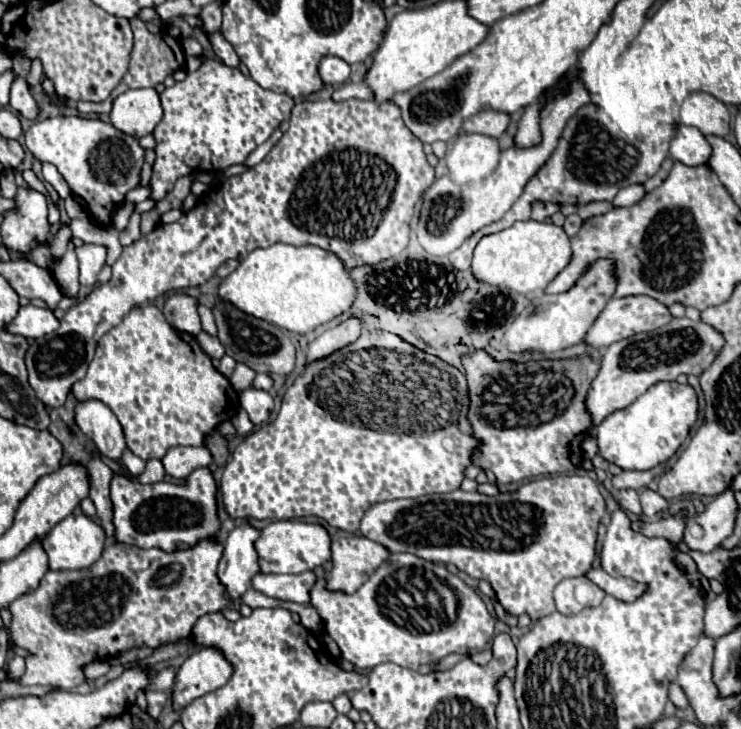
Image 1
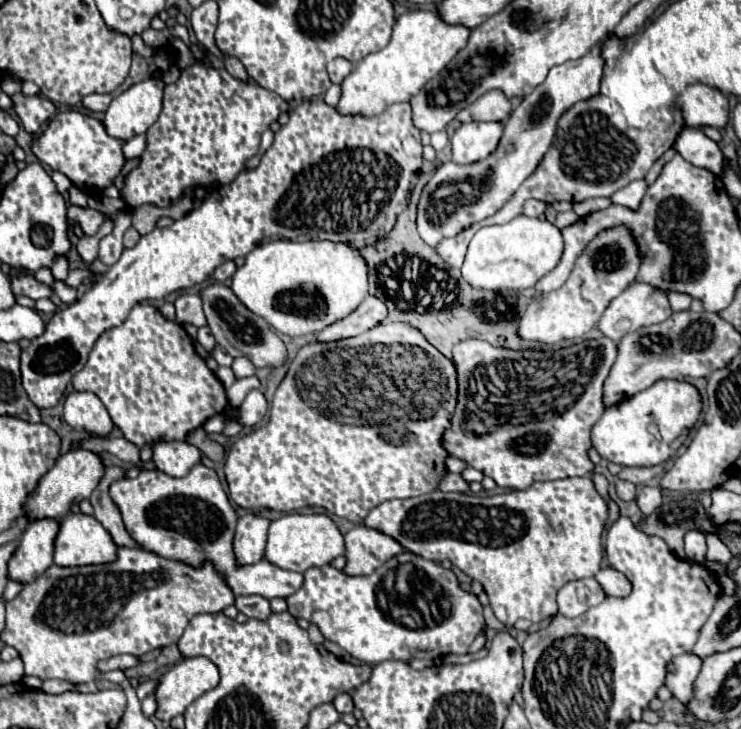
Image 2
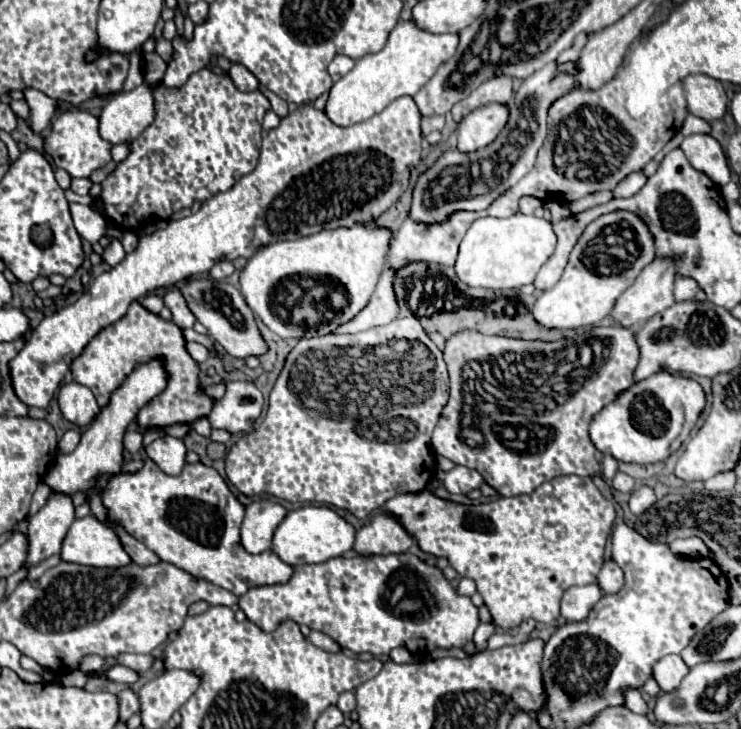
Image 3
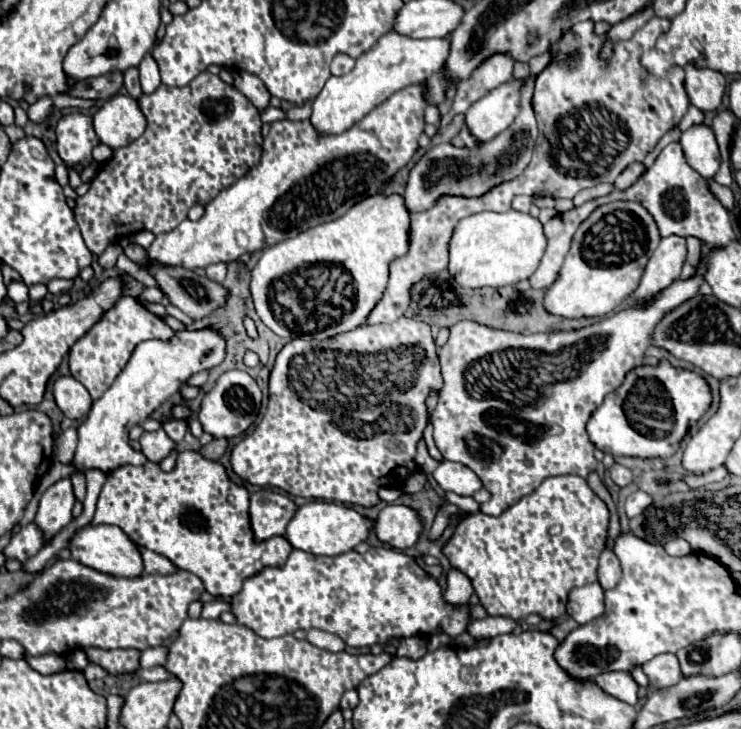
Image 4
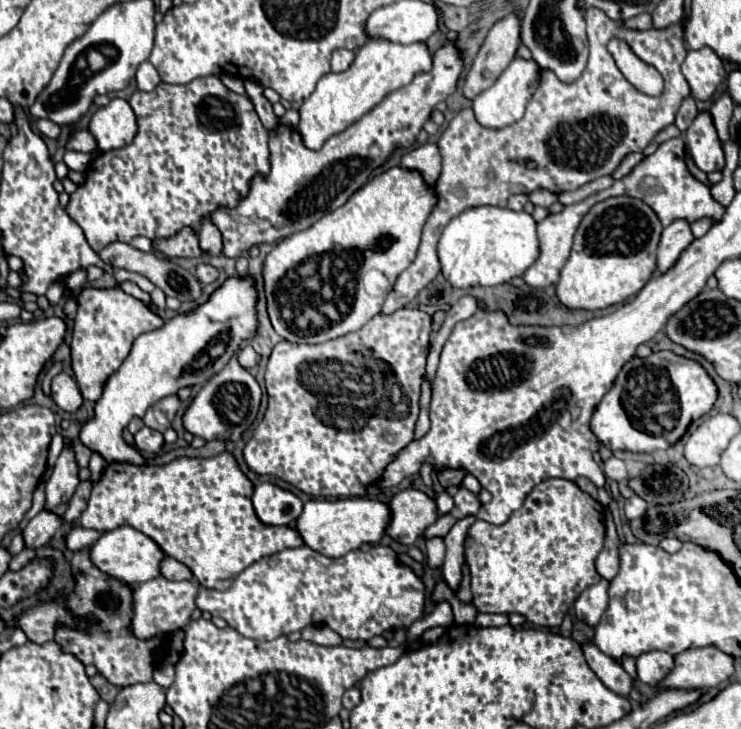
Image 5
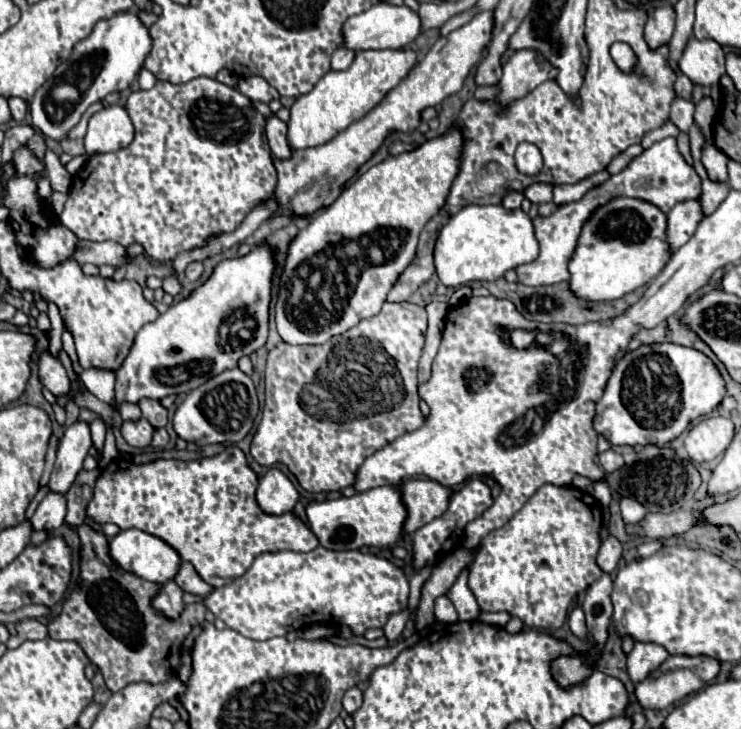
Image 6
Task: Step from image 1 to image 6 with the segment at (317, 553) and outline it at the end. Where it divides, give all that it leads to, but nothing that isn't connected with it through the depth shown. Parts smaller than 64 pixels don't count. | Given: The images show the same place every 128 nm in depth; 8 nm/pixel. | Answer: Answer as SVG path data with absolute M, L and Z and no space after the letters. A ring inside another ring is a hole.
M378 486L352 498L336 498L324 502L312 502L306 508L310 530L316 534L320 544L330 550L354 550L362 546L386 548L394 546L404 534L404 520L408 510L402 502L402 492L398 486Z

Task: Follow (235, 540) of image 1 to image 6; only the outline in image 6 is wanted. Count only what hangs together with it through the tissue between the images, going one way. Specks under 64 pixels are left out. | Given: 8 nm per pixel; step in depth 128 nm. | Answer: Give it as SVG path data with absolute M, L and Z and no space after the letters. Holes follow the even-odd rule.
M270 468L258 484L258 492L256 492L258 504L264 512L268 514L284 514L294 510L294 504L298 502L300 494L294 488L294 484L290 482L290 478L278 470L278 468Z

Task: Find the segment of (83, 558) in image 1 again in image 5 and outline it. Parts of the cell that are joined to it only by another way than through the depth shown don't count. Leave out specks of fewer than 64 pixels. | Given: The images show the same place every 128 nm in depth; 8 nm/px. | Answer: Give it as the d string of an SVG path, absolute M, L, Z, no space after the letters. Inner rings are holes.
M120 526L116 530L104 532L102 538L90 546L92 552L92 562L106 574L136 586L140 582L148 582L154 580L156 576L160 576L160 560L164 560L164 552L162 548L148 536L144 536L142 532L134 530L132 526Z

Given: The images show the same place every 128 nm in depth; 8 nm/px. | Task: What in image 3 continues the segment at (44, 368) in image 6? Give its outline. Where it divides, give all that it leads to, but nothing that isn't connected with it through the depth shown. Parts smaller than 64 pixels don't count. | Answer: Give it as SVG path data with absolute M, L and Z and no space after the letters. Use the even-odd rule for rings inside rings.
M68 382L60 388L58 404L64 418L76 426L88 426L92 418L100 412L100 406L92 390L78 382Z

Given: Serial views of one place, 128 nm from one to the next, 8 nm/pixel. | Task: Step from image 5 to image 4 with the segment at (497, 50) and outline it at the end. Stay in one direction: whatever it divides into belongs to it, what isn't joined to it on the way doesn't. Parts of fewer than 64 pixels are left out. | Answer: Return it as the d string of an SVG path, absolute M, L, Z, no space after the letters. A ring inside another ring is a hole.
M490 56L484 64L480 64L480 68L476 68L476 72L472 72L472 76L468 76L468 80L460 80L452 110L442 116L442 122L446 120L442 126L446 126L454 114L466 112L470 104L482 98L488 90L508 82L512 78L512 64L512 56Z

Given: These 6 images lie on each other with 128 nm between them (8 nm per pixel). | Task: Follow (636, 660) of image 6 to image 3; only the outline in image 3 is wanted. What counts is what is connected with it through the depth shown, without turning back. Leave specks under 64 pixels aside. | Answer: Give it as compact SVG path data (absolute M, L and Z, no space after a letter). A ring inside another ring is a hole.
M670 654L654 664L652 674L654 674L654 680L658 682L658 686L664 692L670 692L670 690L678 688L680 680L688 674L688 666L684 664L684 660L680 656Z

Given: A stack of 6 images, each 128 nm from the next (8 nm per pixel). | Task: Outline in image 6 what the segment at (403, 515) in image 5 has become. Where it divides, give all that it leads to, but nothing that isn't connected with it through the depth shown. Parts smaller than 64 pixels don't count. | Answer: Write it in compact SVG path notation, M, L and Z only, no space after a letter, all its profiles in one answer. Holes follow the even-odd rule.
M408 480L402 486L404 504L408 506L408 518L404 524L404 532L414 534L424 524L442 516L448 508L452 488L442 486L436 480Z

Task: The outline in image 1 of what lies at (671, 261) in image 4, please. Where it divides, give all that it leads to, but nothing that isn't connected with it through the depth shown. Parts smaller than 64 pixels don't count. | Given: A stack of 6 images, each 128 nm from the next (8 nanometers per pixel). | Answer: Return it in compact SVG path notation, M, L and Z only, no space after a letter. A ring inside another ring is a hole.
M626 296L626 298L612 298L606 308L602 310L602 314L596 318L596 322L592 324L592 328L586 334L586 342L592 344L594 348L606 348L618 340L630 338L638 332L648 332L648 330L656 330L664 324L668 324L672 320L670 310L660 304L658 300L652 300L650 296Z

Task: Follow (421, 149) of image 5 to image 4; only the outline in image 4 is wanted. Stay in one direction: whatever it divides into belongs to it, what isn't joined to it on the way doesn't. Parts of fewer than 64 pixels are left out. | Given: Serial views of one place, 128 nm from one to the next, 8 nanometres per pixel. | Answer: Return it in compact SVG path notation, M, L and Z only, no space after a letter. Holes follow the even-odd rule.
M534 76L526 82L522 88L522 100L520 100L520 114L516 120L494 140L482 144L476 150L470 148L454 148L452 144L438 144L432 146L410 170L408 182L406 182L406 206L410 212L422 212L434 206L434 202L442 194L454 194L454 196L482 196L492 186L502 184L506 180L512 180L522 174L522 170L528 166L532 158L532 148L538 138L538 126L532 112L532 92L534 92Z

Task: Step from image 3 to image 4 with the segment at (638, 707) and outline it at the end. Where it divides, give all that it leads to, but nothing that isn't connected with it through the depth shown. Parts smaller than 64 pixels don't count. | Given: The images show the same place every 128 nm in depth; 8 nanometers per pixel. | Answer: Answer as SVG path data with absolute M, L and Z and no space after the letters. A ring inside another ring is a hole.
M602 672L596 676L596 684L608 692L610 696L626 702L626 704L636 704L638 702L638 684L632 680L628 672Z

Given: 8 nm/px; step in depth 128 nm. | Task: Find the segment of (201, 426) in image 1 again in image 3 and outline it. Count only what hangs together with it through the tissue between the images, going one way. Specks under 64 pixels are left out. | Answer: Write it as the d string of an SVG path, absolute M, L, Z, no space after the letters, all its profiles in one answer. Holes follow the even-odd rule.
M132 302L128 312L114 324L102 328L84 348L84 352L72 362L70 372L78 384L88 386L98 404L106 406L110 394L126 380L136 364L154 356L166 358L166 370L170 374L168 388L154 398L146 408L138 412L138 424L142 428L164 428L170 424L190 424L196 418L208 416L212 400L206 394L198 394L198 364L184 348L184 336L174 322L148 312L140 302Z

